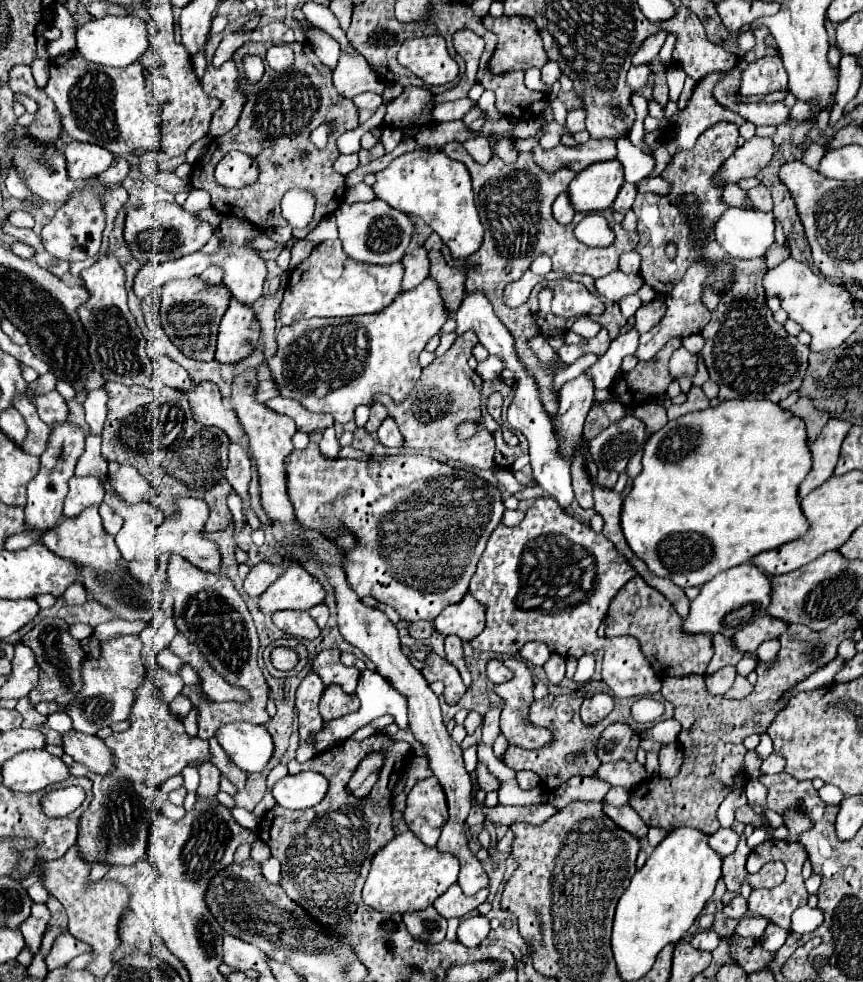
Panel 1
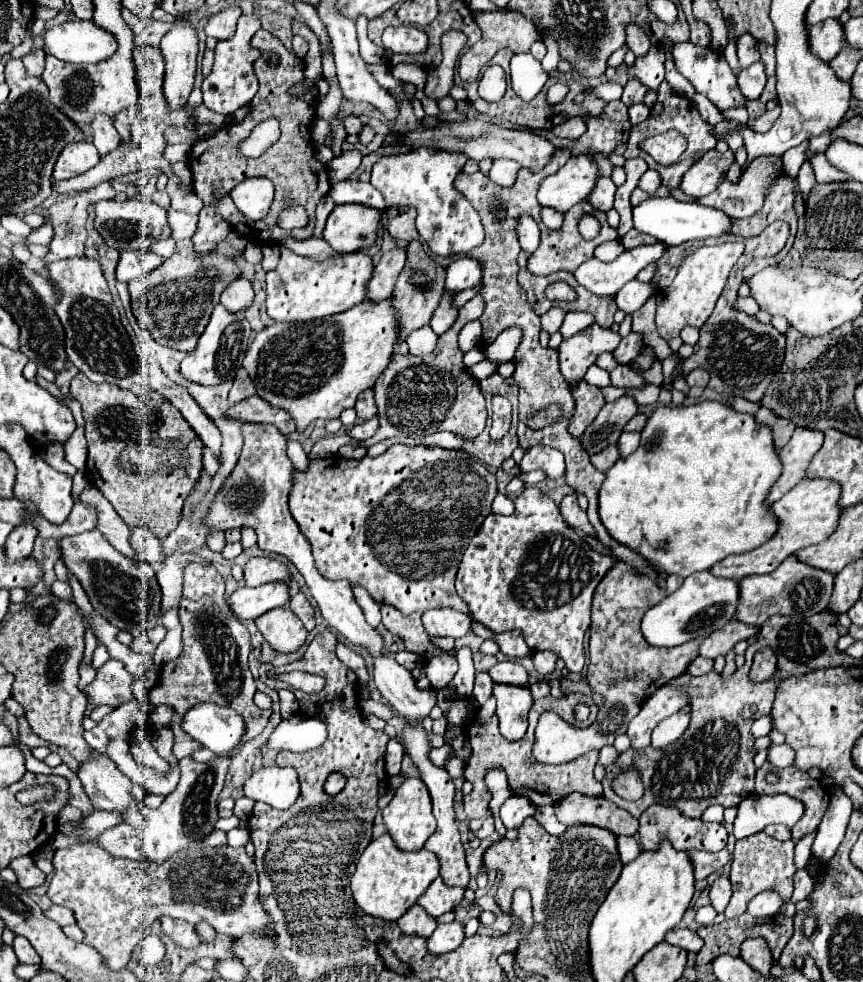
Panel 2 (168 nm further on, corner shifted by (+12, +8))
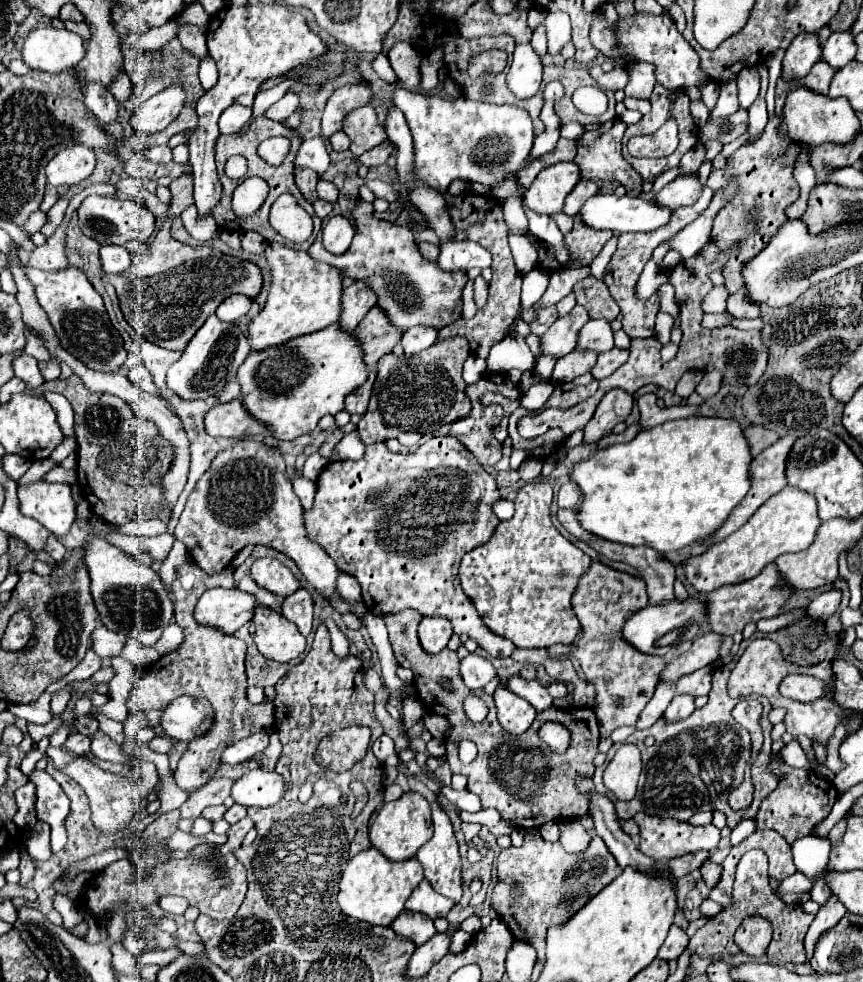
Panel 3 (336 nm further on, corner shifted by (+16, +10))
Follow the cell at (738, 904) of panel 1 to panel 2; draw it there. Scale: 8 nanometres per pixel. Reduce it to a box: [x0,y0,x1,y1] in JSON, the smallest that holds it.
[710,876,732,912]

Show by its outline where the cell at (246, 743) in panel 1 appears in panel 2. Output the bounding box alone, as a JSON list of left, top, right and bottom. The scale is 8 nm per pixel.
[182,702,246,756]

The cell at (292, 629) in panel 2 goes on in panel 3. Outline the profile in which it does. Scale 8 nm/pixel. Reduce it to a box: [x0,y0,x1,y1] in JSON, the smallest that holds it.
[252,604,306,662]

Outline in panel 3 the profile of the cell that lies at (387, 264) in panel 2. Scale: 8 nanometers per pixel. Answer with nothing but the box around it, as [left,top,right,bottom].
[338,282,376,332]

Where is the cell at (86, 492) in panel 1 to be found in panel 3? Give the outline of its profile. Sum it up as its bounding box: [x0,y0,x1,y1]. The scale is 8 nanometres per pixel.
[18,482,76,536]

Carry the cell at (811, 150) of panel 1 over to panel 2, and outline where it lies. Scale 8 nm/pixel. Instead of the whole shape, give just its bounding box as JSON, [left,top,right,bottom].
[798,162,816,198]

